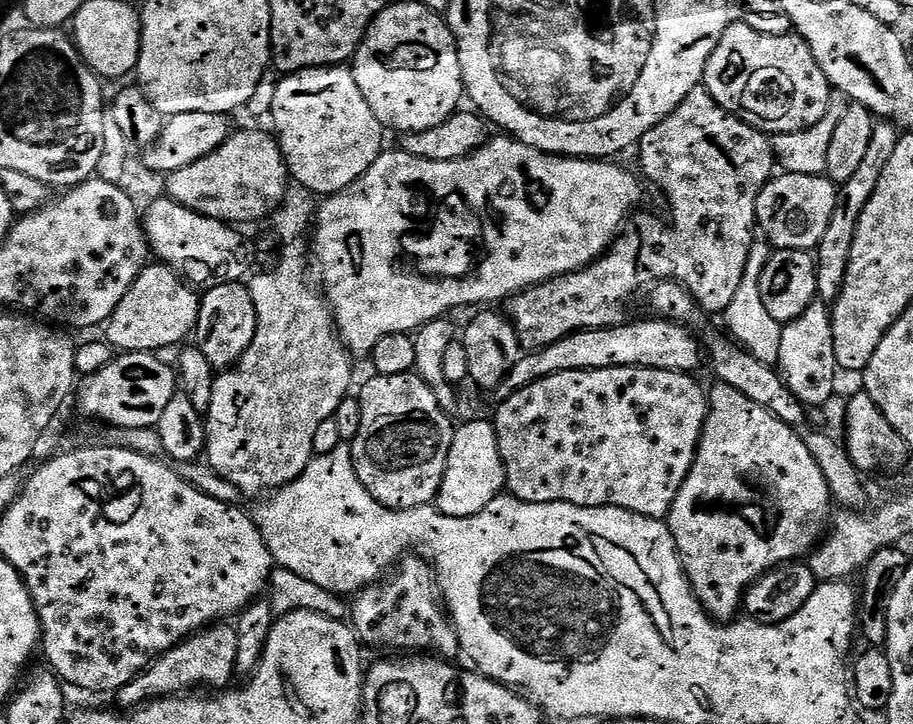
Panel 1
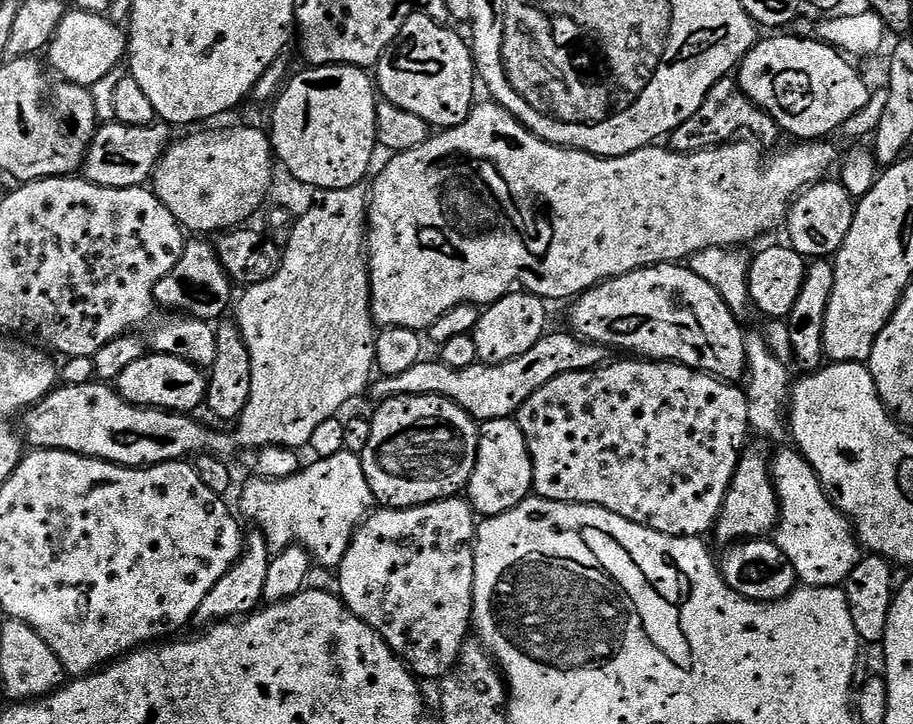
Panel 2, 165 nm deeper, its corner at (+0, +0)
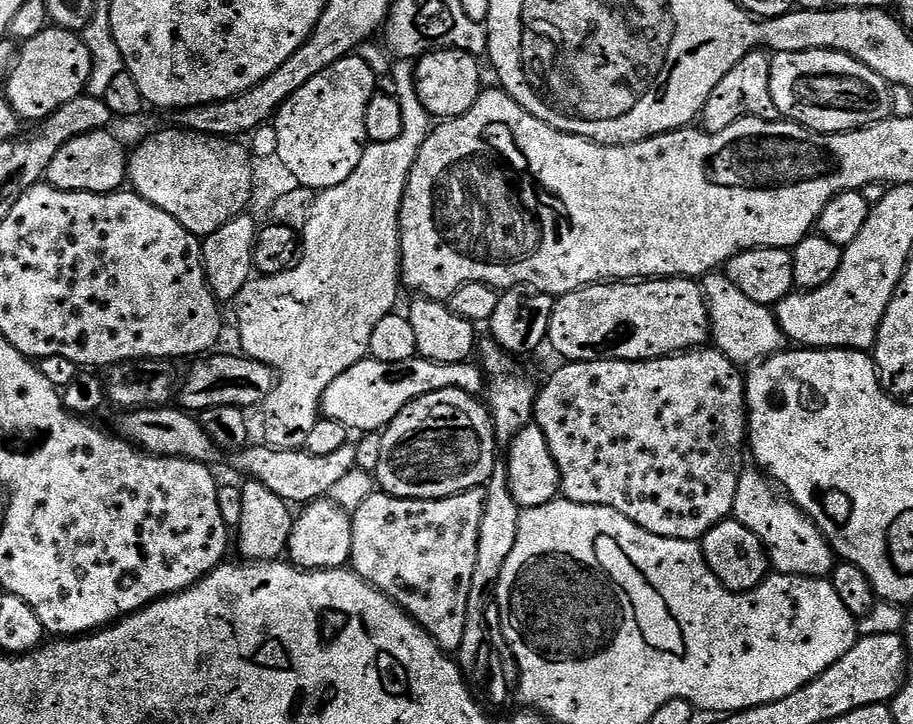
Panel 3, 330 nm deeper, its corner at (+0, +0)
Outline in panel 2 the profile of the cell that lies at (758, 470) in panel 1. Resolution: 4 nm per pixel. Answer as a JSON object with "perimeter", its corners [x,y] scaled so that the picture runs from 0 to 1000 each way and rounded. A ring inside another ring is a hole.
{"perimeter":[[[820,617],[814,626],[797,667],[797,681],[784,714],[782,742],[789,754],[801,754],[825,743],[837,743],[849,731],[854,711],[854,693],[850,689],[850,674],[846,669],[842,626],[832,619]]]}

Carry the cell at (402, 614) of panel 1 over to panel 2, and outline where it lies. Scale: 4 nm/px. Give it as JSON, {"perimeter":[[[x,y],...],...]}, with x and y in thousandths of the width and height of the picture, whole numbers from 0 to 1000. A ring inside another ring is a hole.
{"perimeter":[[[494,685],[492,691],[476,691],[470,696],[463,696],[457,702],[423,702],[413,700],[399,714],[399,720],[390,728],[390,736],[386,740],[383,754],[375,771],[370,794],[373,804],[373,818],[371,825],[383,844],[391,851],[401,865],[405,865],[411,873],[419,881],[423,892],[437,906],[452,930],[461,941],[473,939],[481,941],[493,924],[499,919],[504,907],[506,892],[515,881],[515,869],[518,866],[517,855],[517,816],[519,815],[519,771],[521,769],[521,725],[524,714],[517,706],[516,696],[512,689],[504,685]]]}

